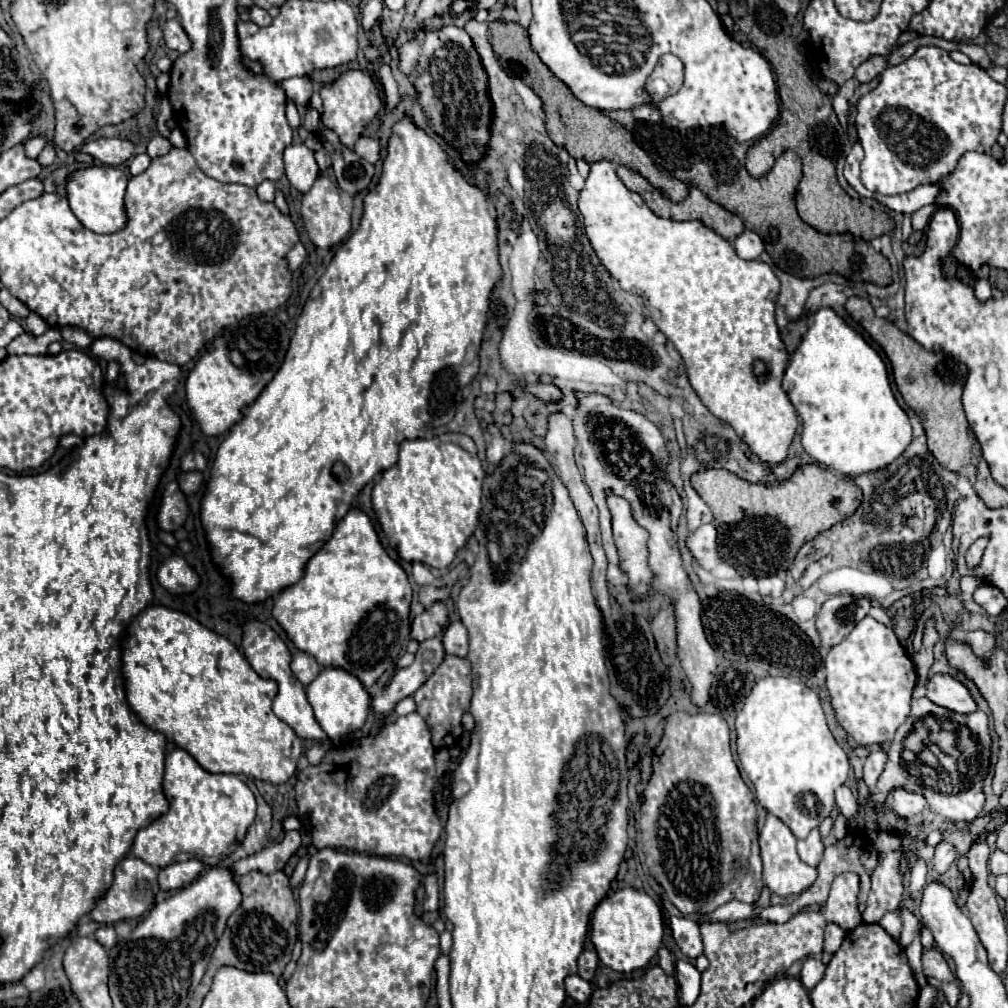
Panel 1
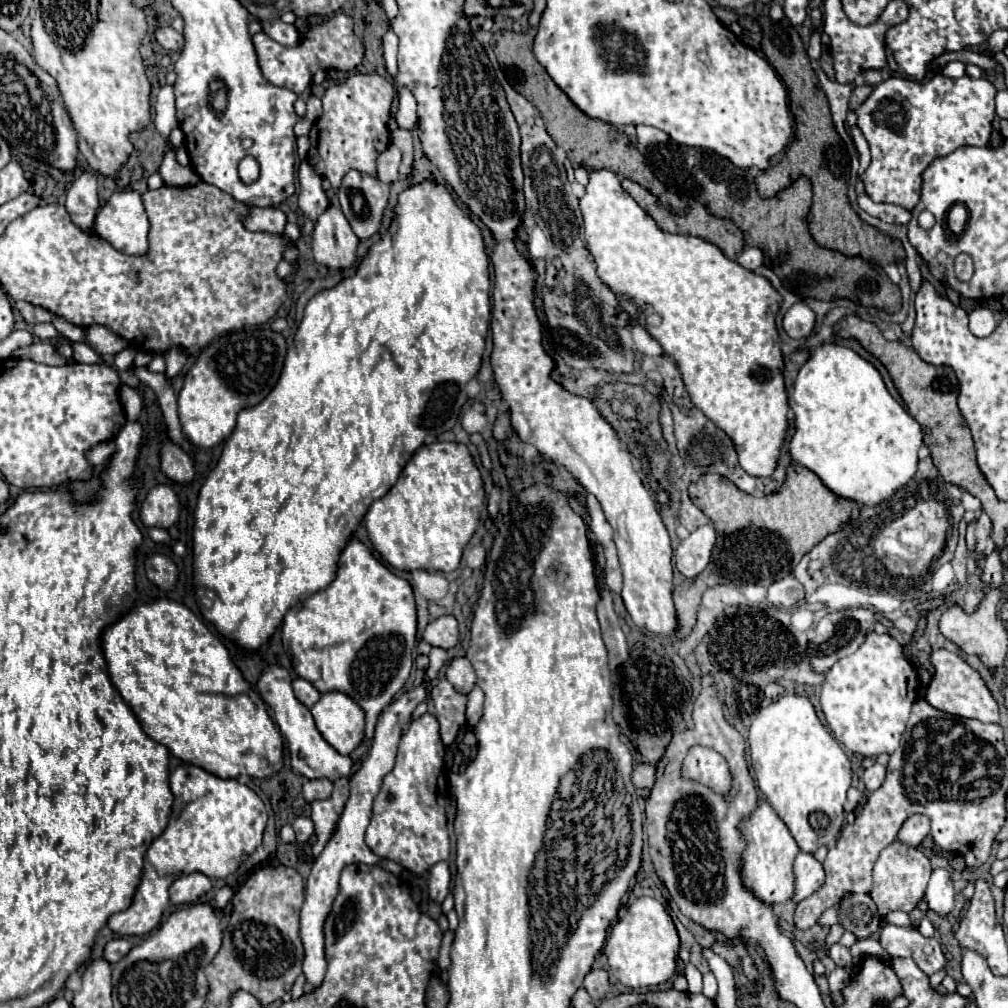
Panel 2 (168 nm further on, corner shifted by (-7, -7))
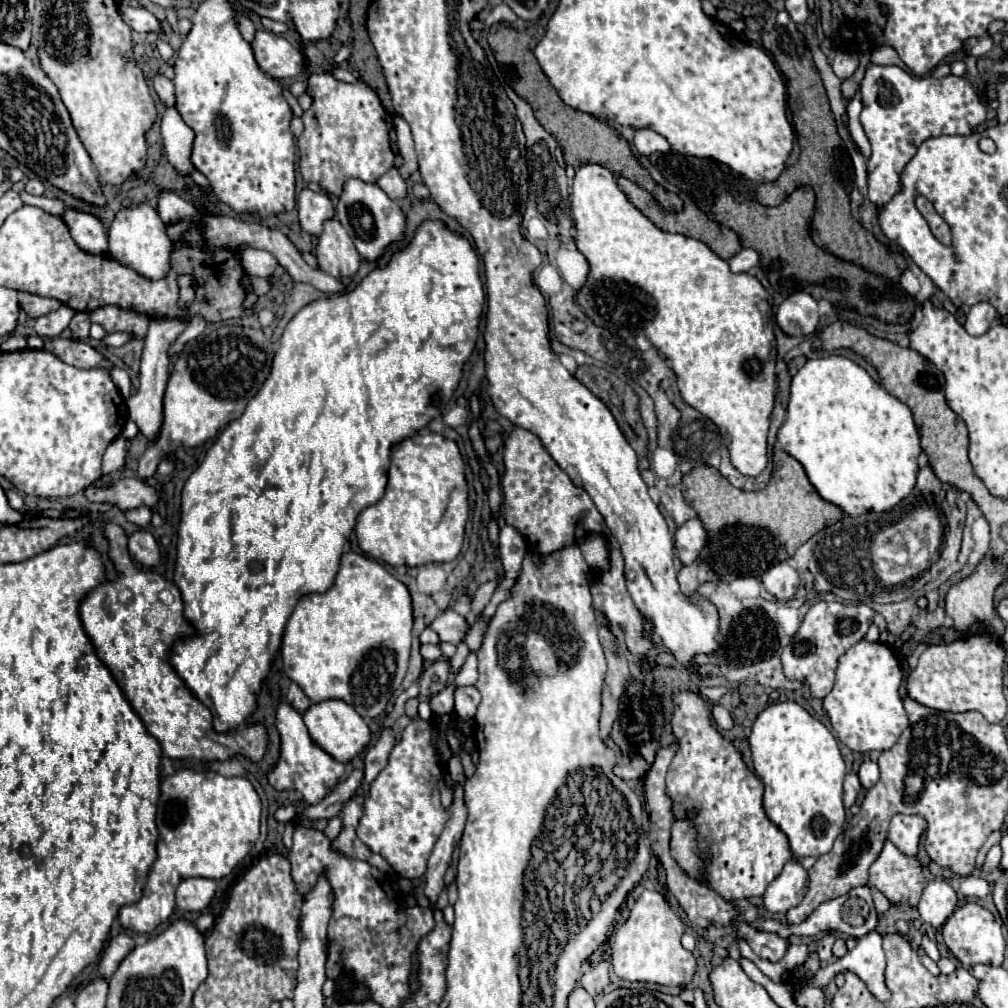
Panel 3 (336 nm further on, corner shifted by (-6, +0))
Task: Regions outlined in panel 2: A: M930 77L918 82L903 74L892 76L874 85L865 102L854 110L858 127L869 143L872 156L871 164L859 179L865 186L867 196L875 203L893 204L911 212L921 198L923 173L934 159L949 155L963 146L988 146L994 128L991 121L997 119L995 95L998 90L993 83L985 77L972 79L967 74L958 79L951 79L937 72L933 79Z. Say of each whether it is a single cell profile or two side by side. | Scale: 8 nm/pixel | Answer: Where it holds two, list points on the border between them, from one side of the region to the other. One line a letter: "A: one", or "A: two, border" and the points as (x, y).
A: one

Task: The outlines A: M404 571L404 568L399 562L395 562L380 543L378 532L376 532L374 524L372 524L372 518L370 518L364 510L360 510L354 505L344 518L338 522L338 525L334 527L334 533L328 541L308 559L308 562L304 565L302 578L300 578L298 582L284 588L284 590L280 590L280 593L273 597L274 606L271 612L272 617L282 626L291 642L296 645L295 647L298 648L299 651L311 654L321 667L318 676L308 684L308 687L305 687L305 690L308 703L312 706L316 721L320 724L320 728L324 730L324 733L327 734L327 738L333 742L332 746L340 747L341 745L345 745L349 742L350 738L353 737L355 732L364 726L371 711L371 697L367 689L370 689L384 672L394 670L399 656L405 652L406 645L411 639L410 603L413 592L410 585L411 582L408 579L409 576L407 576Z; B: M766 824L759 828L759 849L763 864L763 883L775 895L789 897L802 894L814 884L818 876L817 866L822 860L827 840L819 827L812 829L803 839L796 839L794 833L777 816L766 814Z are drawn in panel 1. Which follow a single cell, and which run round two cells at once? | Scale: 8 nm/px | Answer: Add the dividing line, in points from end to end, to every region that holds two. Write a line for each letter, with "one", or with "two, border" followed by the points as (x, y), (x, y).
A: two, border (321, 667), (326, 665), (343, 667), (353, 673), (367, 688)
B: two, border (797, 839), (796, 850), (799, 857), (809, 865), (816, 867)

